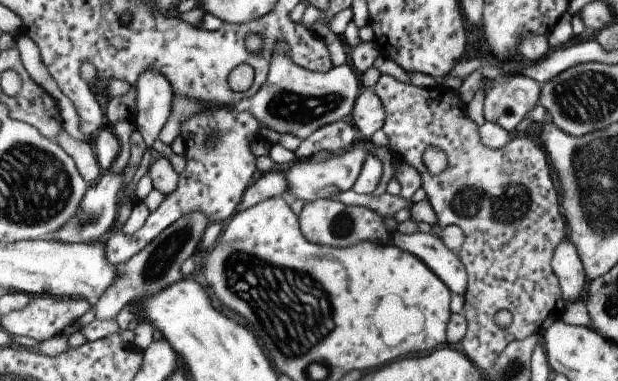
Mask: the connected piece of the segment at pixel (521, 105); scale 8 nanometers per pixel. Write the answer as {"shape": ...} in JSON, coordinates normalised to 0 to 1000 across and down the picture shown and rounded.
{"shape":[[[796,165],[793,181],[780,186],[786,192],[786,207],[793,207],[796,228],[783,249],[783,312],[786,323],[806,323],[812,339],[832,354],[832,333],[858,297],[861,286],[871,286],[871,255],[874,255],[874,218],[867,218],[858,202],[828,202],[809,186],[809,171]]]}

